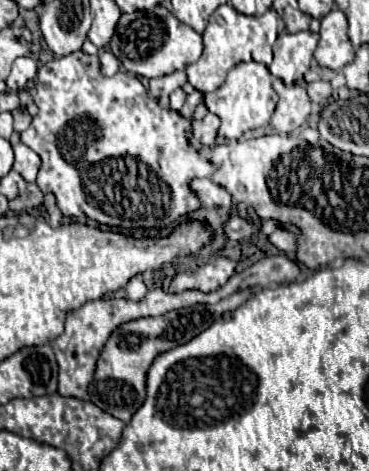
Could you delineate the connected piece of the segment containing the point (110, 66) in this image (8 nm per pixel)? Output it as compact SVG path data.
M105 48L99 52L99 62L101 62L101 74L113 76L119 70L119 60Z

